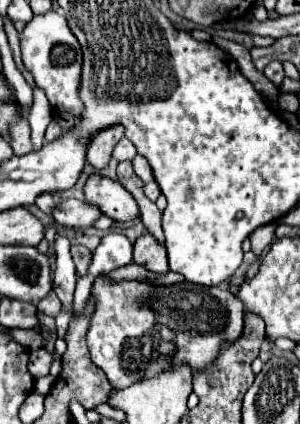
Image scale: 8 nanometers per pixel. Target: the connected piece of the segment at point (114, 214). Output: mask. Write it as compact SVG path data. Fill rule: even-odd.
M94 173L88 177L84 191L86 201L102 209L102 213L116 223L128 223L140 215L134 197L118 181Z

